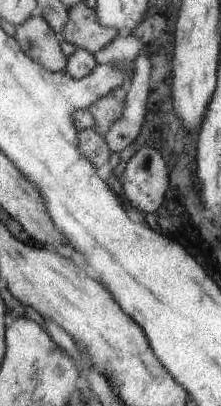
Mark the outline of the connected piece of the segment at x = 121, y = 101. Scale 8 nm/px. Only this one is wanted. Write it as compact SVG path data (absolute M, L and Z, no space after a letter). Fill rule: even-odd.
M119 87L112 90L111 93L101 97L99 101L95 101L89 106L89 112L93 115L92 129L105 136L109 132L109 128L121 118L123 108L125 108L125 99L127 87Z

